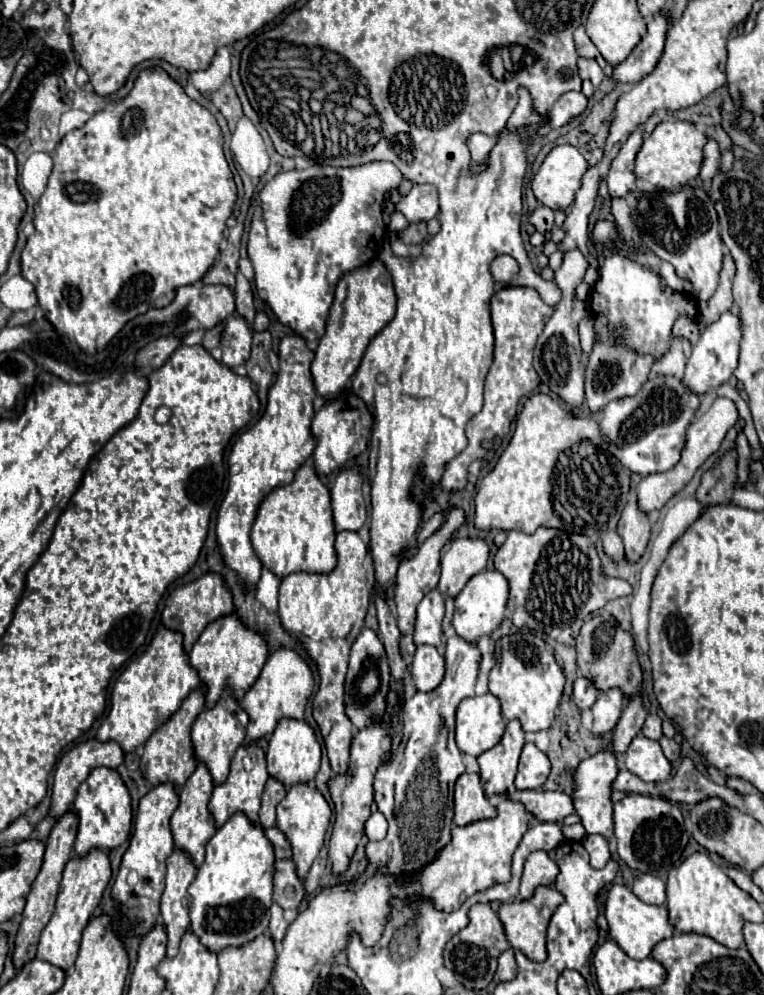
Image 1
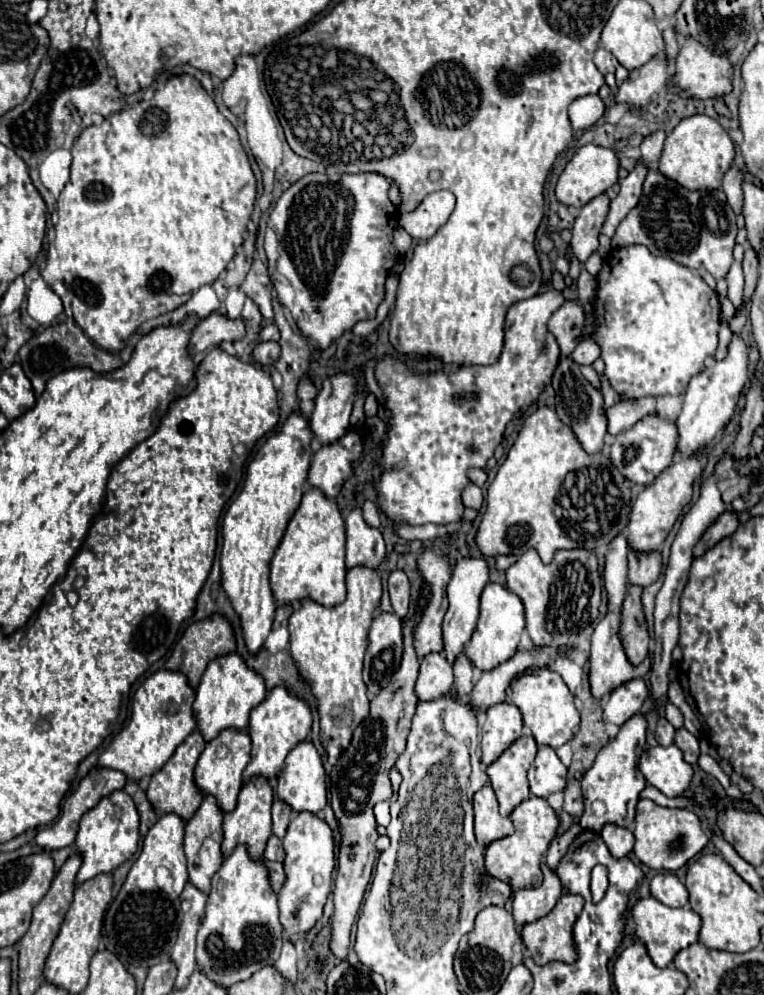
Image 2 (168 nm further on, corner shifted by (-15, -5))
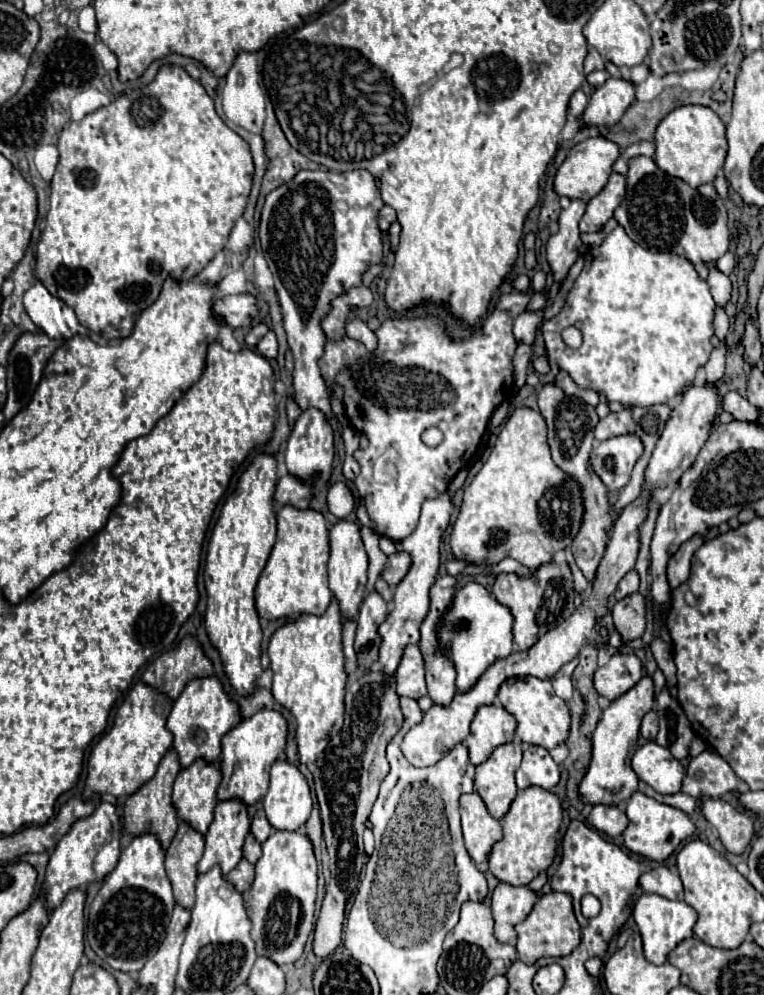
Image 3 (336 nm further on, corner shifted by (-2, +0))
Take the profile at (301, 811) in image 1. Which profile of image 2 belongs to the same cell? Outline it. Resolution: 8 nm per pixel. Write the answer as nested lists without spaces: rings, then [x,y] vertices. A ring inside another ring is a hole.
[[[299,812],[291,816],[287,836],[283,838],[285,850],[285,882],[277,892],[279,898],[279,920],[283,926],[283,938],[291,944],[297,944],[305,934],[317,924],[323,916],[323,906],[331,892],[331,880],[335,870],[335,852],[333,852],[333,832],[325,820],[311,812]]]

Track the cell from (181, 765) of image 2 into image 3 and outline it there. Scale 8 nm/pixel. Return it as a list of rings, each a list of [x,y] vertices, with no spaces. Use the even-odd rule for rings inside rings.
[[[174,749],[166,751],[166,755],[162,757],[160,765],[158,765],[158,771],[156,775],[146,781],[136,793],[132,793],[128,799],[126,799],[126,805],[124,805],[124,829],[130,833],[130,835],[142,835],[142,833],[158,833],[160,841],[162,841],[162,847],[166,849],[172,841],[172,837],[176,835],[176,829],[178,829],[178,817],[176,817],[176,807],[172,803],[172,785],[174,785],[174,779],[180,771],[180,759],[176,755]]]

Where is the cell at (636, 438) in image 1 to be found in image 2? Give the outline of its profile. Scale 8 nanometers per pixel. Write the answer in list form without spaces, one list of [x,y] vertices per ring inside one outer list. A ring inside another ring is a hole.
[[[651,414],[641,422],[637,422],[631,430],[615,438],[611,446],[611,462],[633,484],[647,486],[671,464],[675,448],[677,448],[677,426]]]

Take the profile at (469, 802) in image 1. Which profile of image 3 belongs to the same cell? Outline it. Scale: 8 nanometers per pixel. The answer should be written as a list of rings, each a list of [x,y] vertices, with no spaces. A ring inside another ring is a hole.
[[[476,791],[460,797],[460,813],[462,813],[464,845],[472,861],[474,863],[486,861],[490,847],[498,839],[502,839],[500,821],[488,813],[482,797]]]

